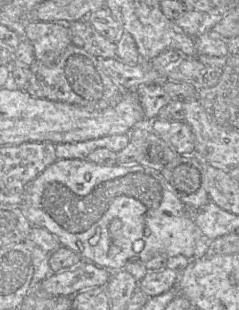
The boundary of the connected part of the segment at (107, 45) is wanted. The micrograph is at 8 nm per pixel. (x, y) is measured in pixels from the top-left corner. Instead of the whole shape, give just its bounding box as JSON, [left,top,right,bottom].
[68,17,116,58]

